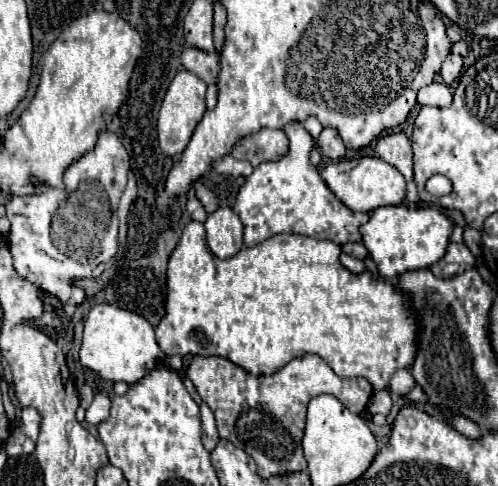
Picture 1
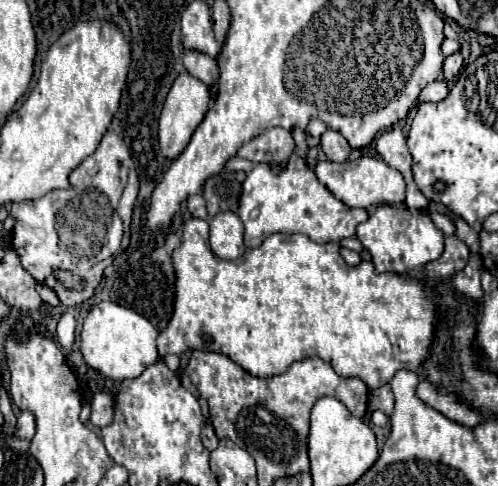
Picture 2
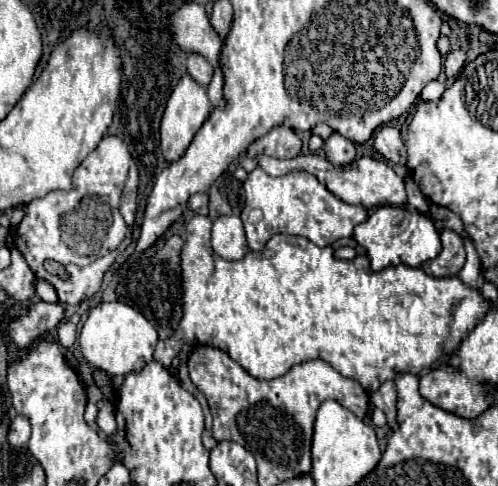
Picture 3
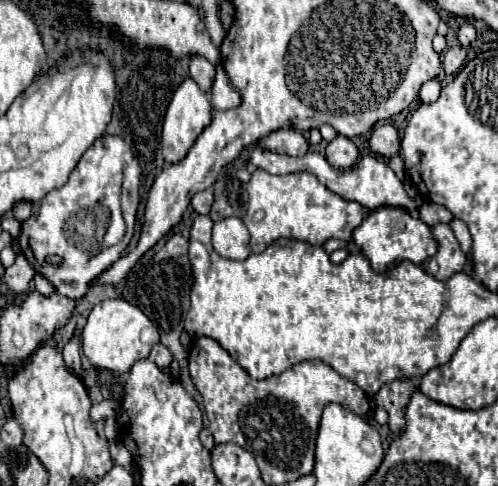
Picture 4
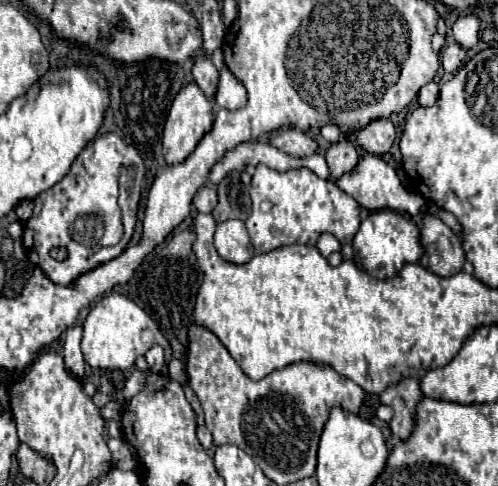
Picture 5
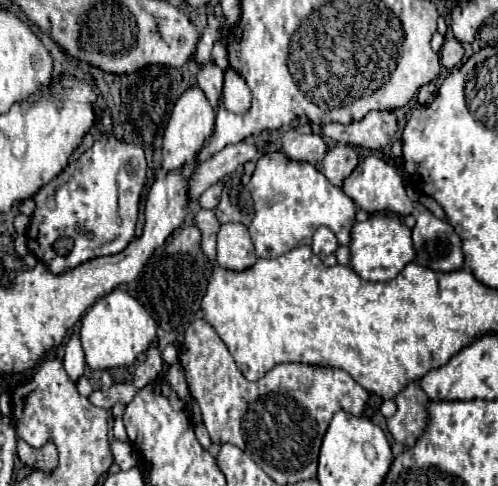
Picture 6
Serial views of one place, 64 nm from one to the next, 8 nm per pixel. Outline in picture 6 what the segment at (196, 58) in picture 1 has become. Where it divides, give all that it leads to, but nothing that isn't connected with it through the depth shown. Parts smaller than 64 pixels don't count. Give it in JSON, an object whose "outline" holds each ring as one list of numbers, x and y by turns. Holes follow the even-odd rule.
{"outline":[[208,62,208,64,200,64,200,70,198,70,196,78,198,78,198,86,206,94,208,102,216,108,218,102,220,102,220,94,222,94,224,72,218,66,214,66,212,62]]}

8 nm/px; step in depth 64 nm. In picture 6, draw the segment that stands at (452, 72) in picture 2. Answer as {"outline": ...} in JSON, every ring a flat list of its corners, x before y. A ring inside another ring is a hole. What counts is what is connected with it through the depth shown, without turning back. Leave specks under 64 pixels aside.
{"outline":[[456,38,446,40,444,46,442,46,442,50,440,50,440,64,444,68,452,70,452,68,458,68,462,64,462,58,464,58,462,44]]}

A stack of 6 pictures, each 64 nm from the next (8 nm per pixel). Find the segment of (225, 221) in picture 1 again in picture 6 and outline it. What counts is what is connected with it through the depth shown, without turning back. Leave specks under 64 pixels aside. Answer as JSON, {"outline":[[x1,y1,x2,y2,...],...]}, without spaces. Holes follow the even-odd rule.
{"outline":[[238,222,222,224,218,232,216,260,228,270,244,270,256,262,248,228]]}

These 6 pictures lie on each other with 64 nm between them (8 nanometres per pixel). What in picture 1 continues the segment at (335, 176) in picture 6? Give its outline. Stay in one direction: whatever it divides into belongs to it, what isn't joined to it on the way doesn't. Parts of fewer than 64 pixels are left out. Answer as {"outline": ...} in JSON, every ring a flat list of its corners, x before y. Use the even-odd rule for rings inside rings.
{"outline":[[324,128,322,134,318,136,318,148,322,150,324,156,328,156,330,160,338,160,344,156,344,144,340,140,340,134,334,128]]}

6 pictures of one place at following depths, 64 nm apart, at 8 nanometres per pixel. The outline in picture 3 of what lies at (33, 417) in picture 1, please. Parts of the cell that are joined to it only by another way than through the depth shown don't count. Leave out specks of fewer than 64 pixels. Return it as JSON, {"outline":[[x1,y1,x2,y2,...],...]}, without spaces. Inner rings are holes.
{"outline":[[16,416,12,420,8,442,10,442,10,446,24,446,30,440,30,434,32,434,32,428,30,428,28,418,26,416]]}

